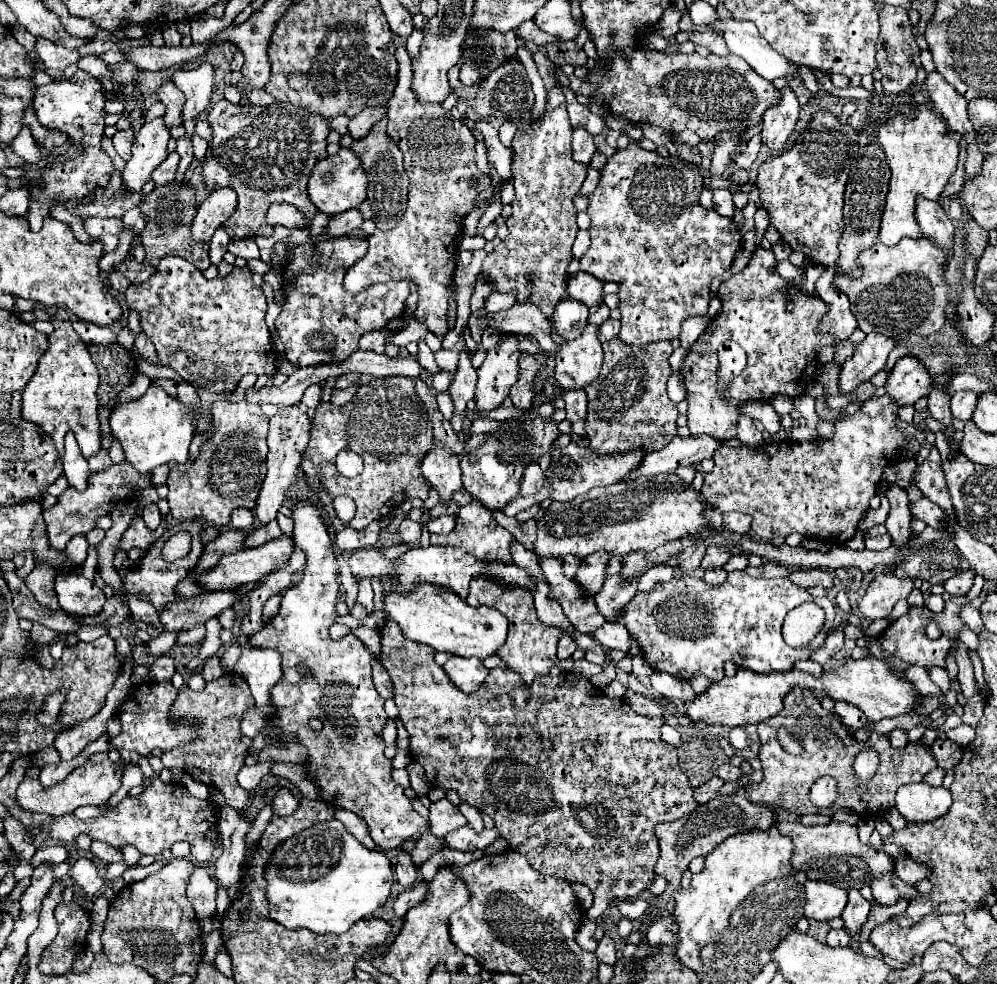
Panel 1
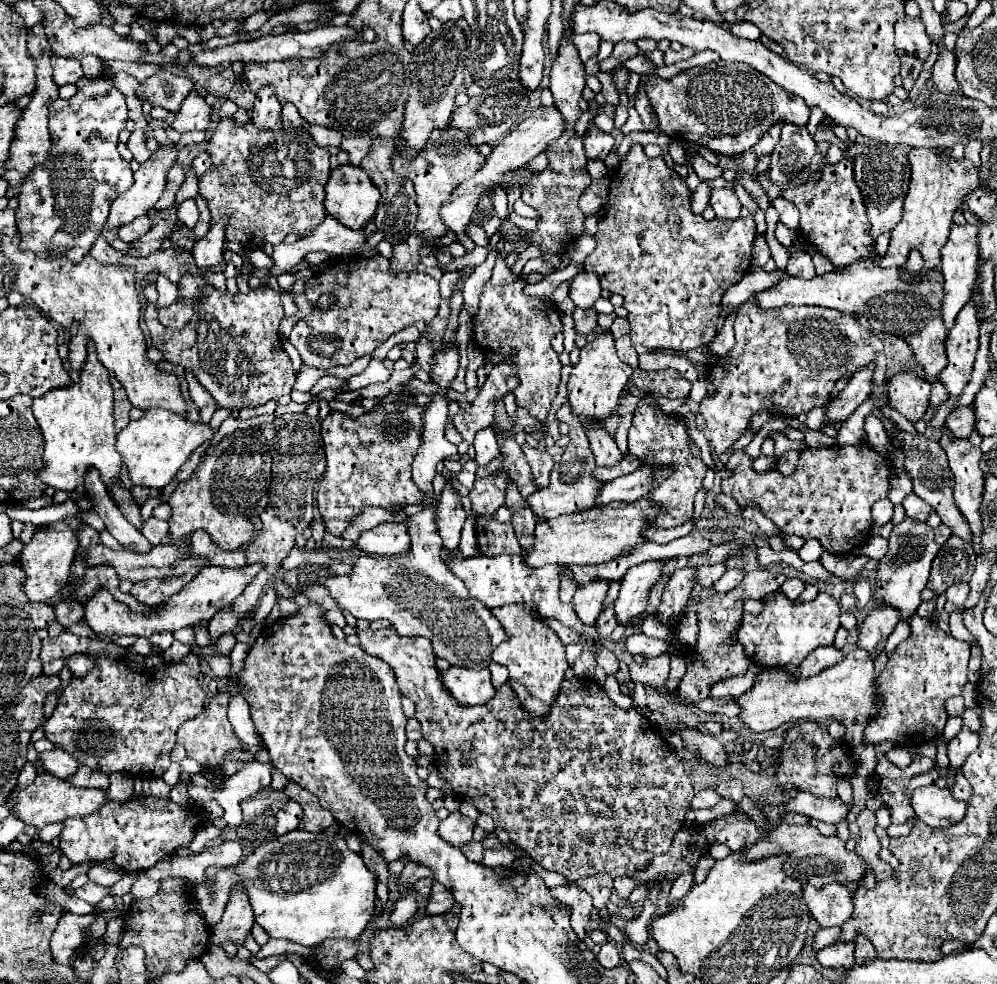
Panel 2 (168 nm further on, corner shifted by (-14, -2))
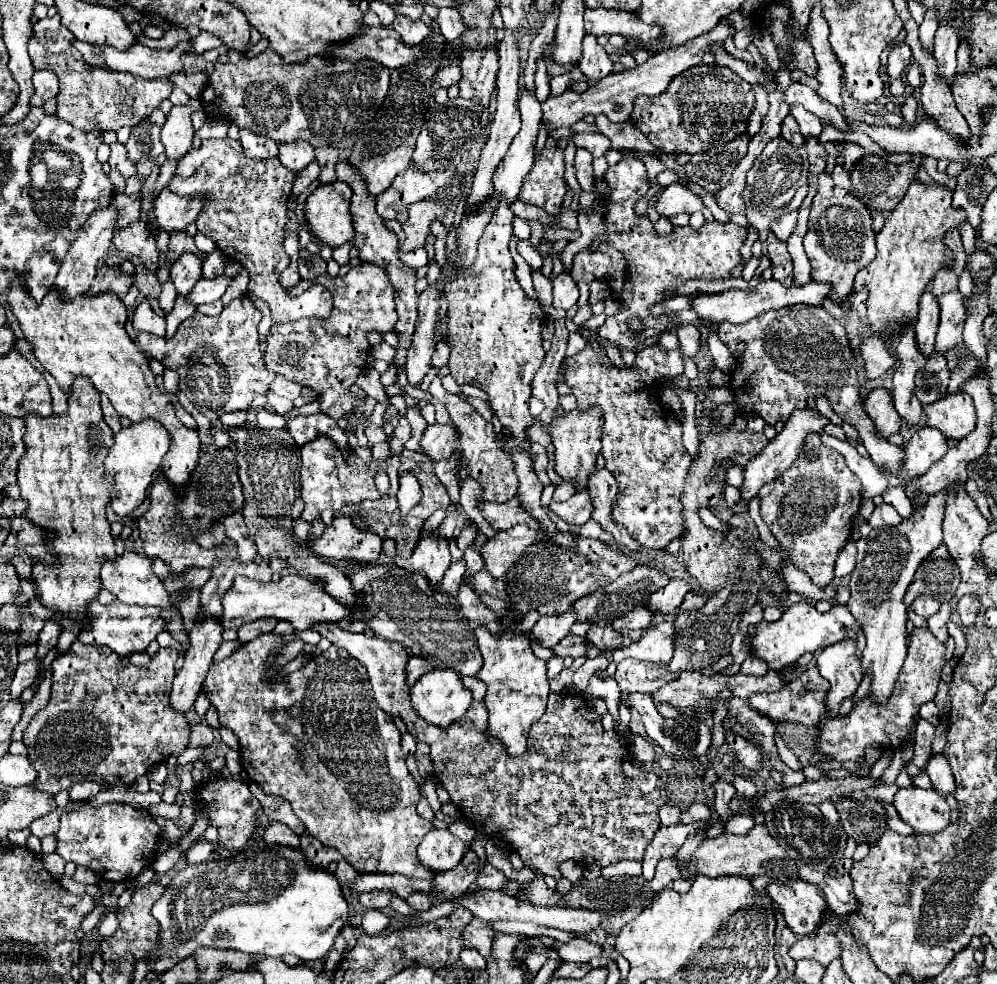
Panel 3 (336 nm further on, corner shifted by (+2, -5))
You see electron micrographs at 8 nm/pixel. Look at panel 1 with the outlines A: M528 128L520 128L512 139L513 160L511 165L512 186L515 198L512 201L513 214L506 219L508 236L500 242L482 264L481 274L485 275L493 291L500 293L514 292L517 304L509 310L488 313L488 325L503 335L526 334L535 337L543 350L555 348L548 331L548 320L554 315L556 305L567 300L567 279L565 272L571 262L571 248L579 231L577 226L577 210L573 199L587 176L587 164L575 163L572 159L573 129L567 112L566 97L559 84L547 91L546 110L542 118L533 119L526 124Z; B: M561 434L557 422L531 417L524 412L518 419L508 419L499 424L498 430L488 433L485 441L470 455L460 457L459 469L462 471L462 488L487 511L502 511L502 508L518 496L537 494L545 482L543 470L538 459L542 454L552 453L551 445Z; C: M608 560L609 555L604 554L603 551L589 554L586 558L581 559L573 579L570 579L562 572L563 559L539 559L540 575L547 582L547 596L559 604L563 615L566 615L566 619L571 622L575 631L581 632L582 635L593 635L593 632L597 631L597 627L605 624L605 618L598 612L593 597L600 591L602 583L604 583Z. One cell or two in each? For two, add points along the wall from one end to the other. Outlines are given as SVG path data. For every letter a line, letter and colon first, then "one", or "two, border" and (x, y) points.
A: two, border (517, 303), (530, 302), (534, 304), (546, 321)
B: two, border (537, 462), (532, 462), (522, 472), (518, 486), (519, 492)
C: two, border (573, 579), (581, 593), (586, 598), (592, 599)

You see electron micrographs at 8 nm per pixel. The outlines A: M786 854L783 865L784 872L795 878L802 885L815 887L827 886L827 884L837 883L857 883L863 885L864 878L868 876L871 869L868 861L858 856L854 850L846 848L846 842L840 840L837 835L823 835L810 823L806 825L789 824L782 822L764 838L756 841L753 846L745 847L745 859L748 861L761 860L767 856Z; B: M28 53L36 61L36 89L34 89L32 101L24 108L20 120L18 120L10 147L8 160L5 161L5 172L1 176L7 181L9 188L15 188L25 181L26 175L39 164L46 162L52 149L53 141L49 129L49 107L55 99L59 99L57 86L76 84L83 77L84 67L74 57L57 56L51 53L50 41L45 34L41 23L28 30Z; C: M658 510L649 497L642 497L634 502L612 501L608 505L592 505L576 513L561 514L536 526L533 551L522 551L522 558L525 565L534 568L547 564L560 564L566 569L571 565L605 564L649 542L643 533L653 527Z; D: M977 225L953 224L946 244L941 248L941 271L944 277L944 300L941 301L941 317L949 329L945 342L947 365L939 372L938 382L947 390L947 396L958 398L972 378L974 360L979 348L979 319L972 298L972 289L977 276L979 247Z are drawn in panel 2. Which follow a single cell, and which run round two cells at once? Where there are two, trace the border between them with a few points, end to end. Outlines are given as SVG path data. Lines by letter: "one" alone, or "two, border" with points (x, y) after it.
A: one
B: two, border (51, 53), (51, 78), (57, 85)
C: one
D: two, border (971, 300), (955, 315), (951, 329)

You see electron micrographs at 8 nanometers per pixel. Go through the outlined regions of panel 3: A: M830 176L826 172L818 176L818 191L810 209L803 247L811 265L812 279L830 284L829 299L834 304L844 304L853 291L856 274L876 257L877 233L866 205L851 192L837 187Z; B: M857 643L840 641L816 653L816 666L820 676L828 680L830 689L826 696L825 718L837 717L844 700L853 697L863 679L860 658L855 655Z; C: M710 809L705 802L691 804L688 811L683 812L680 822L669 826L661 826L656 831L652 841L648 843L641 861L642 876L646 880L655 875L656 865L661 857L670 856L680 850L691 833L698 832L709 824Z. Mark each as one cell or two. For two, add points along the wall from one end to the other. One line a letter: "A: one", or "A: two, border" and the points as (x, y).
A: one
B: one
C: two, border (708, 820), (697, 820), (687, 823), (678, 822)

